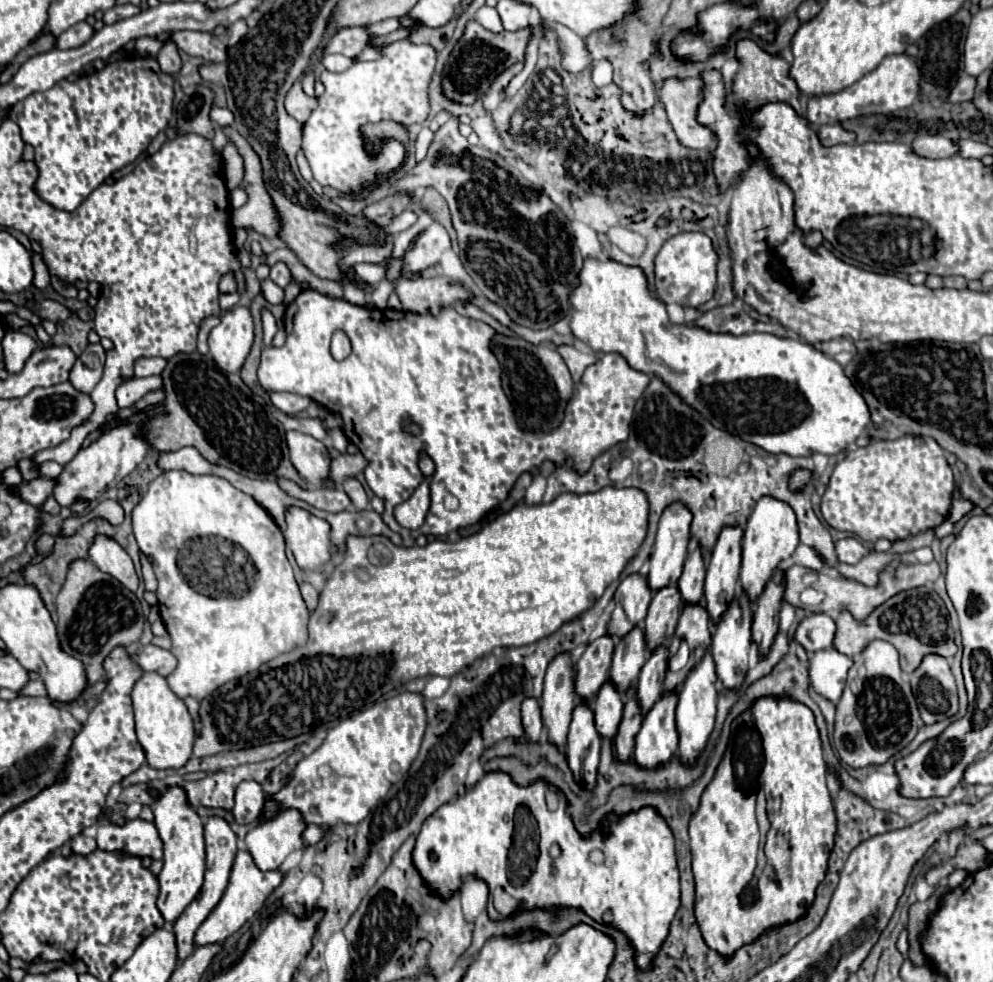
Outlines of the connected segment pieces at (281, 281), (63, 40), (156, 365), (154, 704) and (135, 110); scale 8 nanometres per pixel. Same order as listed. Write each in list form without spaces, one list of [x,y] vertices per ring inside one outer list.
[[[276,263],[276,265],[272,265],[272,269],[270,269],[270,279],[272,279],[278,287],[286,287],[288,283],[294,281],[294,277],[292,277],[290,269],[286,267],[286,263]]]
[[[80,21],[80,23],[72,25],[70,29],[66,29],[62,35],[56,37],[56,47],[58,47],[58,49],[80,47],[80,45],[84,45],[92,35],[94,35],[94,29],[92,29],[86,21]]]
[[[142,357],[136,361],[134,367],[134,377],[144,377],[144,375],[158,375],[166,367],[166,359],[162,357]]]
[[[142,673],[134,683],[132,703],[136,715],[136,735],[144,747],[146,761],[154,769],[178,769],[192,757],[194,747],[194,727],[192,717],[182,699],[178,699],[166,679],[158,673]]]
[[[132,57],[108,63],[104,69],[84,75],[74,83],[64,79],[52,89],[32,93],[10,107],[10,117],[16,117],[24,143],[30,143],[36,151],[34,161],[40,169],[40,177],[36,181],[38,195],[58,209],[74,211],[106,177],[138,159],[158,131],[166,129],[168,121],[172,119],[172,85],[174,79],[160,71],[156,59]]]

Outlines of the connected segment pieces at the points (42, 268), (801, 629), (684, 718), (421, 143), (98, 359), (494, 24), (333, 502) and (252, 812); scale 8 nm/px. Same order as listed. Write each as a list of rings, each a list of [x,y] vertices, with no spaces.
[[[38,253],[32,255],[32,261],[34,261],[34,281],[32,281],[34,287],[38,287],[38,289],[48,287],[50,285],[50,273],[42,261],[42,255],[38,255]]]
[[[814,613],[800,621],[794,633],[794,641],[812,653],[812,651],[830,647],[834,639],[834,631],[836,631],[836,625],[832,617],[828,617],[826,613]]]
[[[706,653],[702,661],[690,671],[678,695],[678,707],[676,707],[676,727],[680,735],[678,755],[682,755],[686,763],[690,763],[690,759],[698,759],[698,755],[702,755],[702,747],[706,747],[706,739],[710,737],[710,731],[714,729],[716,699],[718,699],[718,689],[716,689],[714,661],[712,661],[712,655]]]
[[[422,129],[418,139],[416,139],[416,161],[422,161],[426,157],[432,141],[434,141],[434,133],[430,129]]]
[[[100,343],[88,345],[70,371],[70,383],[78,391],[90,393],[96,387],[96,383],[102,379],[104,363],[106,363],[106,351],[102,349],[102,345]]]
[[[484,5],[482,9],[478,9],[476,21],[478,21],[482,27],[486,27],[488,31],[494,31],[494,33],[502,33],[502,31],[504,31],[502,21],[498,19],[498,11],[494,11],[494,7]]]
[[[278,479],[278,483],[288,495],[292,495],[296,499],[302,499],[316,509],[338,513],[338,511],[350,509],[350,505],[352,505],[350,497],[342,489],[306,489],[304,491],[296,483],[286,481],[286,479]]]
[[[242,781],[236,789],[236,803],[234,803],[234,817],[236,823],[248,825],[260,819],[262,807],[266,801],[266,793],[256,781]]]

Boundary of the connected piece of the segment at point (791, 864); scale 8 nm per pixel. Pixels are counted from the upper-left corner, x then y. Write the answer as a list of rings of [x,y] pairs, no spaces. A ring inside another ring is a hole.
[[[758,699],[752,709],[734,721],[726,755],[690,821],[691,867],[696,879],[694,913],[706,945],[712,951],[718,951],[724,959],[730,959],[734,957],[734,951],[754,943],[770,927],[782,927],[782,923],[802,919],[802,915],[806,915],[806,907],[814,903],[818,883],[826,877],[826,863],[834,849],[834,831],[836,815],[826,787],[826,761],[812,711],[790,699]],[[758,791],[766,793],[768,817],[772,821],[772,829],[764,841],[766,863],[758,863]]]

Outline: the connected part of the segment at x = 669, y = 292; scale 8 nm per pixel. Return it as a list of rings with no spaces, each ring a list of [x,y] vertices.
[[[678,233],[670,237],[654,261],[656,297],[666,305],[678,303],[682,307],[698,307],[710,301],[716,287],[716,261],[718,255],[704,233]]]

